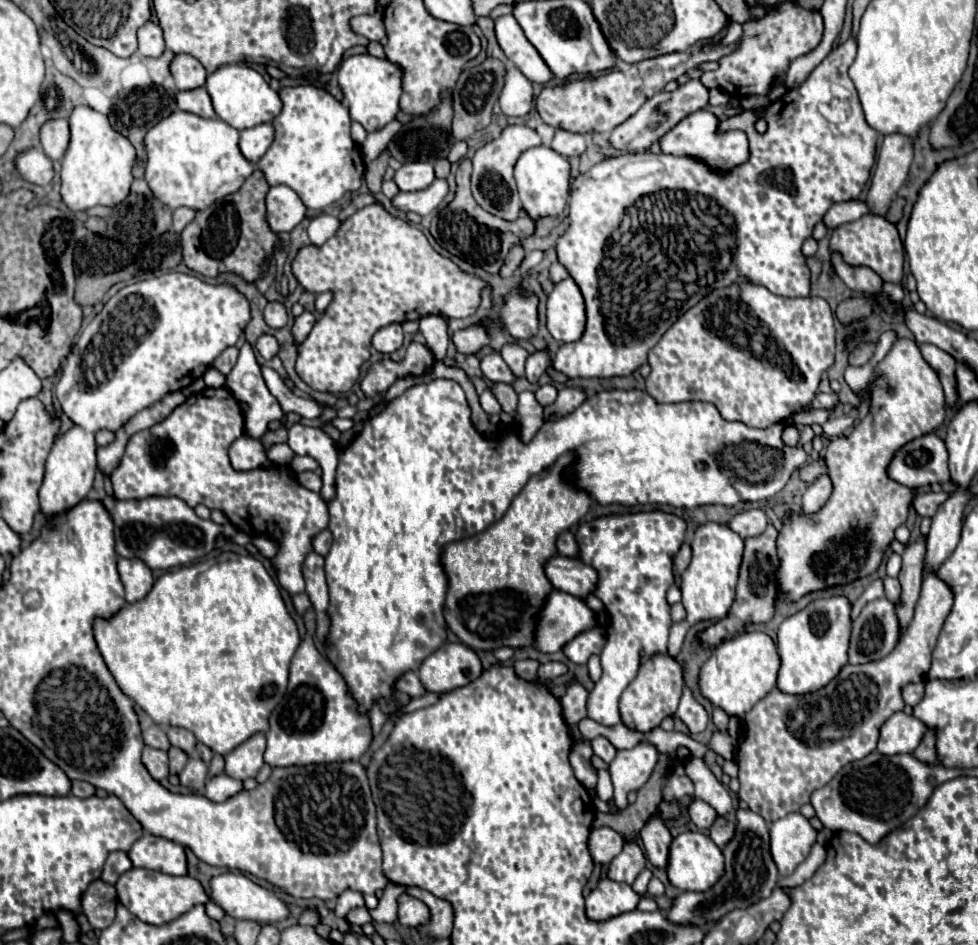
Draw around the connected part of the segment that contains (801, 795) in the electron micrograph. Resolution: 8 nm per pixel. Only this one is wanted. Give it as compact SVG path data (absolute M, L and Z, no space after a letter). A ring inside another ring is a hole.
M924 574L912 624L908 624L898 646L884 660L858 666L846 664L826 688L812 694L790 696L772 690L752 708L752 716L748 712L742 718L746 732L736 756L740 766L738 796L752 812L760 814L766 822L798 812L814 790L828 784L842 766L872 754L876 744L878 752L886 756L912 754L918 748L926 724L900 712L904 708L902 688L910 682L926 680L932 650L952 600L950 588L940 578Z

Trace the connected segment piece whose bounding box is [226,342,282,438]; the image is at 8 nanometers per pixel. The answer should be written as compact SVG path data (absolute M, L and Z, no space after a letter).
M248 342L240 348L238 362L226 378L226 388L240 402L248 404L248 410L244 414L248 436L262 438L262 434L268 430L268 422L282 418L280 402L268 392L260 366L254 358L254 350Z

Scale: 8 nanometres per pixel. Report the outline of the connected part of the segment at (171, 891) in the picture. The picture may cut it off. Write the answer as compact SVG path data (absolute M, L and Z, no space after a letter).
M132 868L132 870L124 872L116 882L116 890L118 890L118 900L134 916L138 916L142 922L154 924L154 926L168 924L168 922L176 920L178 916L186 914L196 904L208 902L208 896L198 880L194 880L190 876L170 876L164 872L144 870L144 868Z

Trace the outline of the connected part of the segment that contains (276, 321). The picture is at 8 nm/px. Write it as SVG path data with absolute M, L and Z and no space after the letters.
M268 302L264 308L264 320L270 328L284 328L288 322L286 308L280 302Z

